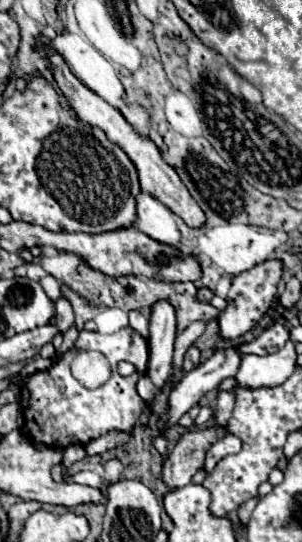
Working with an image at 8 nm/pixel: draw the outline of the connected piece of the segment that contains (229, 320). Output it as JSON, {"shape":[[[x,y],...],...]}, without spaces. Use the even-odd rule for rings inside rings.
{"shape":[[[269,259],[269,261],[263,261],[255,267],[251,267],[251,271],[243,271],[233,277],[231,289],[227,293],[229,305],[219,317],[219,335],[223,339],[235,341],[261,321],[261,317],[269,311],[269,307],[277,295],[277,285],[281,281],[281,275],[283,275],[283,263],[279,259]]]}

